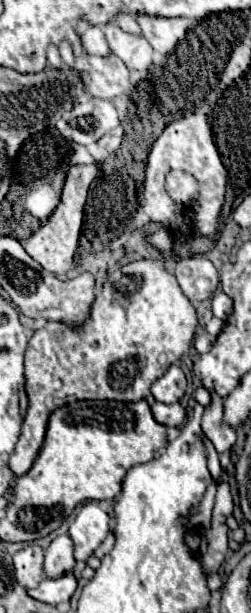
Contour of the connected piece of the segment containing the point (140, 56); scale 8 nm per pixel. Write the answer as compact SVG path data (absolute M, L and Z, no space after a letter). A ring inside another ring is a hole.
M115 23L103 25L103 31L109 41L111 51L117 57L121 57L129 69L149 69L151 67L153 49L147 43L147 39L143 39L141 35L127 33L121 27L117 27Z

